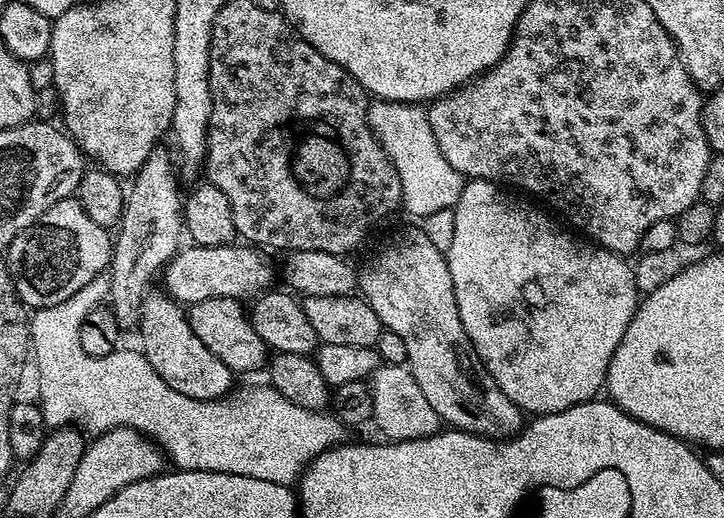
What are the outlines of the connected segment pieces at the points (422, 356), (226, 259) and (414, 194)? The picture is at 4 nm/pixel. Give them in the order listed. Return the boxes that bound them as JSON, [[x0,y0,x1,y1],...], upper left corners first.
[[358,230,526,440],[163,242,278,306],[368,99,466,218]]

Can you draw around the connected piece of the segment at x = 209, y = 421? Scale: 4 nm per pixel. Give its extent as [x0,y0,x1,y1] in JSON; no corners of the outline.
[28,270,346,486]

